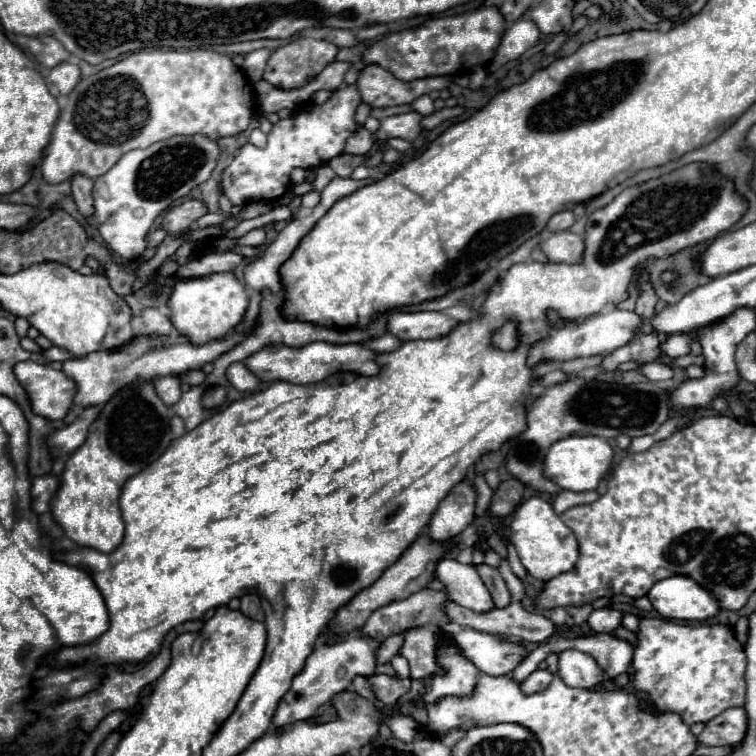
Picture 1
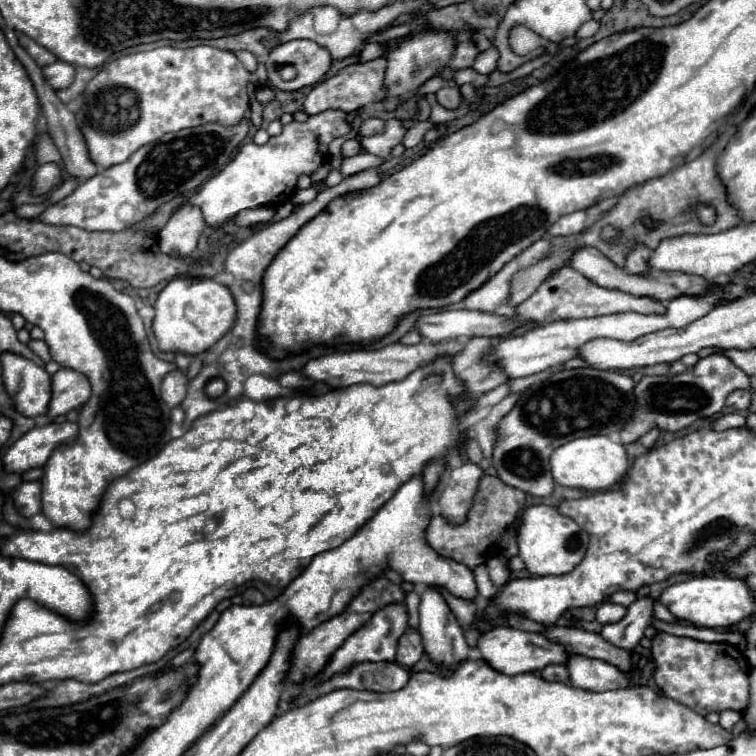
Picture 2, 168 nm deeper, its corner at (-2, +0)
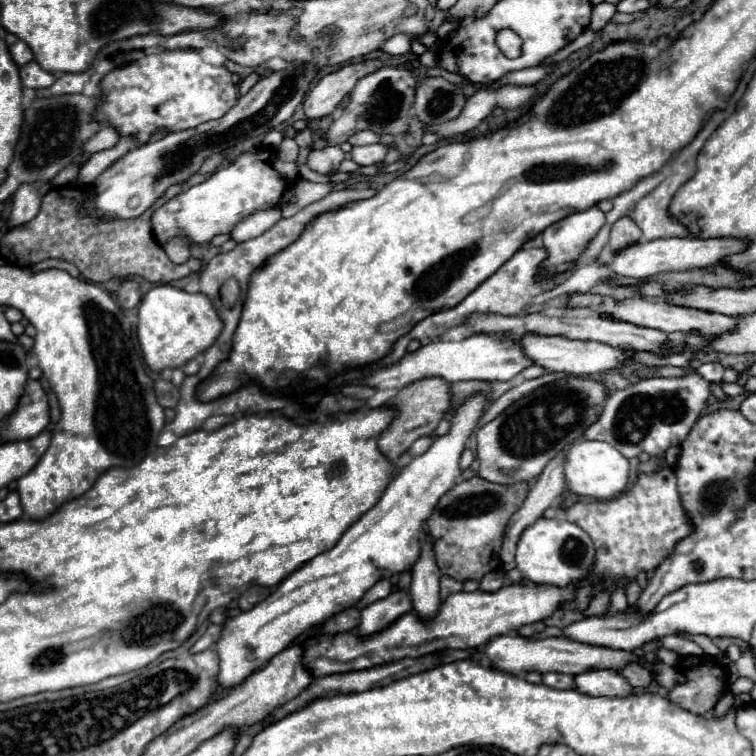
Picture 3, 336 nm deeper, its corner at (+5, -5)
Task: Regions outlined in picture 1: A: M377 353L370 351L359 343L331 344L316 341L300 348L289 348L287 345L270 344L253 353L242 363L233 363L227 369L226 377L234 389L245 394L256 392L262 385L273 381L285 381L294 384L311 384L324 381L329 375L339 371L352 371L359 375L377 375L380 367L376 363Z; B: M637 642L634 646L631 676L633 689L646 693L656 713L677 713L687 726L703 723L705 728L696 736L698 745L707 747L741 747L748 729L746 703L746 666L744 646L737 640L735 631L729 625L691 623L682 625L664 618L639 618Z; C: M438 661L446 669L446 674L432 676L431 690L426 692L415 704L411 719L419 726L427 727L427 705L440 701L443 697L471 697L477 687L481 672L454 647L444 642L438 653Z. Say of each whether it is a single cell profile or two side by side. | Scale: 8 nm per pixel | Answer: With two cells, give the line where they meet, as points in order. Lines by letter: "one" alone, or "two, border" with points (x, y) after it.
A: two, border (242, 363), (252, 373), (263, 384)
B: two, border (743, 707), (732, 706), (727, 708), (704, 724)
C: one

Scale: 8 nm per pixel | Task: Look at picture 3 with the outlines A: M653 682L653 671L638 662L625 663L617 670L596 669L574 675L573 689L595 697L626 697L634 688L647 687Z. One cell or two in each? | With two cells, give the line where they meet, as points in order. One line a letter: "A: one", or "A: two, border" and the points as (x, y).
A: two, border (617, 670), (624, 679), (633, 688)

